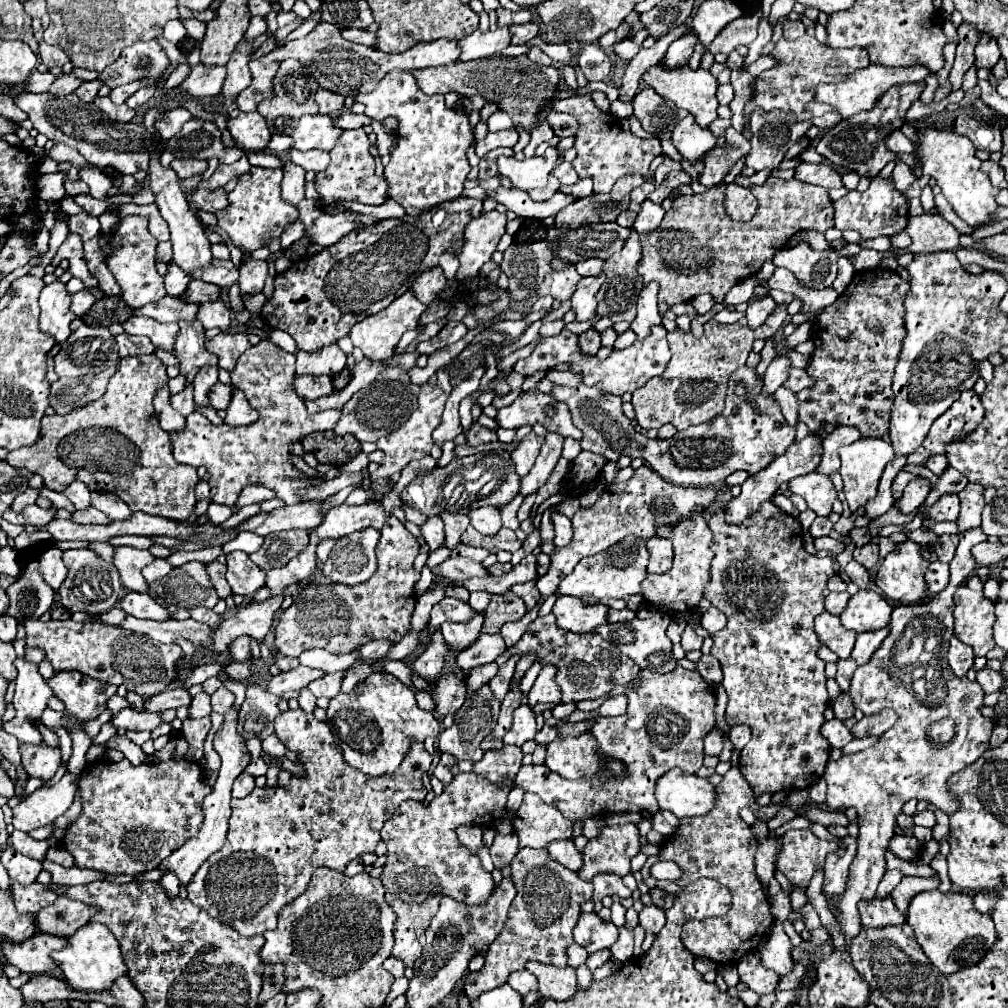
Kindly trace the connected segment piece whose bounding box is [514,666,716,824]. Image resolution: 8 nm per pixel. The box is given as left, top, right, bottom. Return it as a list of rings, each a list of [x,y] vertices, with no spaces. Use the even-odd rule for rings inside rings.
[[[678,666],[668,674],[654,674],[642,670],[634,680],[638,688],[628,688],[628,712],[614,718],[596,718],[590,728],[598,740],[598,751],[606,758],[626,760],[626,780],[608,782],[584,782],[584,780],[564,780],[546,766],[522,766],[514,782],[524,792],[538,794],[544,802],[556,806],[566,820],[572,824],[584,822],[590,816],[600,814],[626,814],[626,812],[648,812],[656,814],[660,808],[654,800],[654,786],[662,774],[676,766],[688,766],[688,772],[698,772],[704,758],[704,736],[716,724],[716,698],[710,684],[698,674]],[[634,746],[632,750],[624,750]],[[620,754],[620,756],[616,756]]]

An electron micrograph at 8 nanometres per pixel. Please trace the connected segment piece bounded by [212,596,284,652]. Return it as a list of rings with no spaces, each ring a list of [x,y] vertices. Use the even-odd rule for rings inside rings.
[[[270,596],[266,600],[254,600],[236,614],[228,614],[214,630],[212,650],[226,652],[230,642],[242,634],[254,636],[258,642],[262,642],[274,622],[274,612],[280,608],[282,598],[284,596]]]

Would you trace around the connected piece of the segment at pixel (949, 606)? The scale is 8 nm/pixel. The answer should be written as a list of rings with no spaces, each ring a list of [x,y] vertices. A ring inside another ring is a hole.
[[[980,526],[960,534],[956,556],[950,562],[950,584],[928,602],[896,606],[890,620],[890,636],[886,636],[870,662],[858,666],[852,676],[848,694],[852,696],[854,706],[860,708],[864,716],[892,708],[898,714],[898,722],[870,748],[852,756],[842,756],[840,760],[830,760],[824,772],[828,782],[826,804],[832,810],[842,806],[856,808],[860,824],[858,854],[850,866],[844,898],[842,902],[828,902],[830,910],[832,906],[838,906],[840,910],[836,920],[842,924],[848,946],[850,940],[862,930],[856,904],[862,898],[874,898],[878,882],[886,872],[886,848],[894,836],[896,818],[902,812],[904,802],[924,799],[948,816],[954,814],[958,810],[958,798],[954,798],[948,790],[948,778],[976,762],[988,750],[994,724],[980,712],[984,692],[978,682],[954,676],[946,660],[946,644],[950,642],[950,636],[954,636],[954,592],[958,584],[962,584],[976,568],[976,560],[970,552],[972,546],[984,542],[986,538],[988,536]],[[926,642],[936,642],[938,646],[928,646]],[[910,690],[916,690],[916,694]],[[942,718],[954,720],[956,734],[946,744],[932,744],[928,742],[926,732],[930,724]]]

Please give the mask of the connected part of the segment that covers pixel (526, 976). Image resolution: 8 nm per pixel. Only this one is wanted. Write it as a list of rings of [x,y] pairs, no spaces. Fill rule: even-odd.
[[[528,970],[512,972],[508,978],[508,984],[522,996],[526,996],[528,992],[538,992],[538,980],[534,980],[534,974],[530,974]]]

